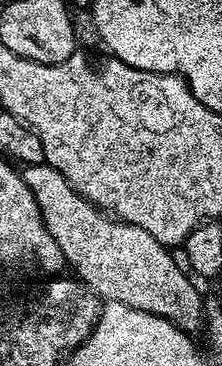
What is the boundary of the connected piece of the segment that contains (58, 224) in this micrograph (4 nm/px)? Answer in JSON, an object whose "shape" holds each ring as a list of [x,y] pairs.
{"shape":[[[47,163],[24,167],[21,173],[33,192],[38,207],[41,208],[45,226],[61,249],[66,265],[75,270],[74,275],[92,294],[107,302],[125,304],[129,308],[137,308],[167,318],[184,332],[192,332],[191,330],[197,329],[198,326],[200,329],[204,325],[203,298],[192,282],[194,279],[185,270],[183,272],[179,268],[171,256],[172,251],[160,244],[155,236],[149,235],[149,232],[137,225],[130,225],[103,213],[87,198],[77,193],[64,176]]]}

